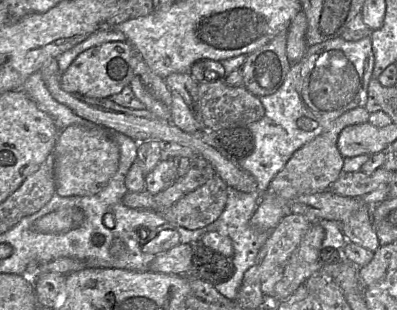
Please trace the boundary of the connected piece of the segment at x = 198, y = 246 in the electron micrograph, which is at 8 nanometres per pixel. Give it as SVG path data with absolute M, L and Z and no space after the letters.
M201 241L194 243L192 261L192 277L213 285L228 280L234 273L234 264L230 257L213 250Z

